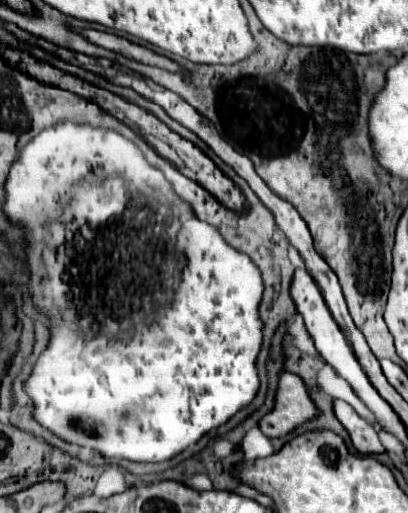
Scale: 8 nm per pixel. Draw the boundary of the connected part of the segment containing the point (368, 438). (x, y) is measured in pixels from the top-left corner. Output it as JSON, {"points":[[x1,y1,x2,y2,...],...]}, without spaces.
{"points":[[335,398,333,400,333,408,335,408,337,420,345,426,345,430,349,432,349,436,353,436,353,446,361,454,379,454,379,452,385,452,383,444,379,442,379,436,377,436,375,428,367,420,363,420,347,402]]}

